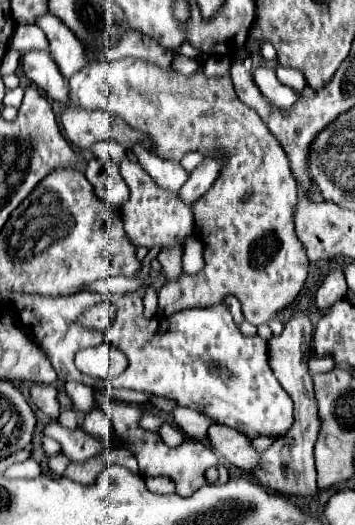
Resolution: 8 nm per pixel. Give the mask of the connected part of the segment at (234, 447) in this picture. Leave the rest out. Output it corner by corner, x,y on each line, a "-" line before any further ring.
215,423
207,431
207,439
215,451
227,459
227,463
239,469
253,469
257,465
259,453
249,445
249,439
241,431

